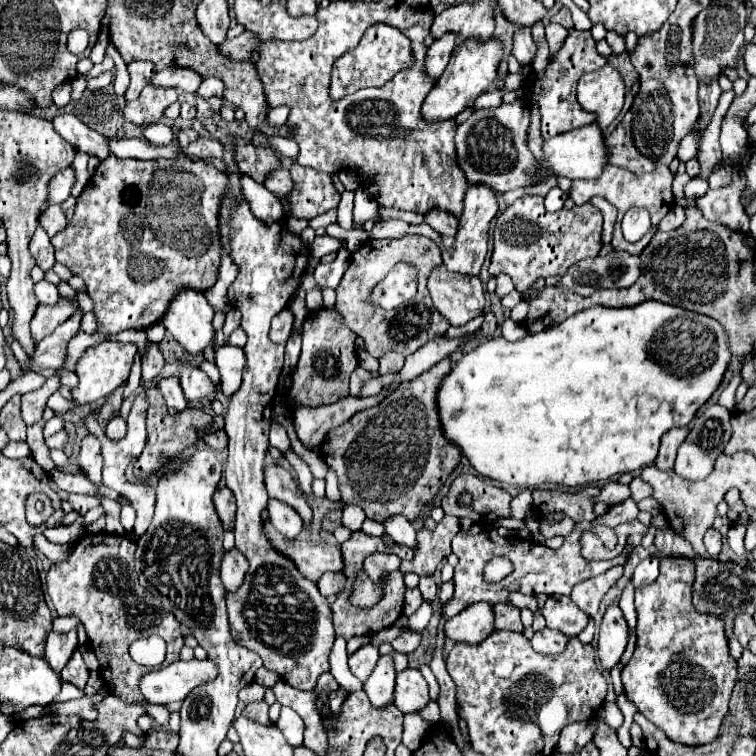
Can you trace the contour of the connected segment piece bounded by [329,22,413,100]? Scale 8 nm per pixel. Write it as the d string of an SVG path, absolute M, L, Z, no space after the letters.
M373 24L365 30L361 42L353 48L347 50L343 56L339 56L333 64L331 72L331 88L329 88L329 98L331 100L341 100L347 94L353 94L361 88L367 86L383 86L387 84L397 72L411 68L413 66L413 50L411 50L411 40L403 36L403 32L395 26L389 24Z

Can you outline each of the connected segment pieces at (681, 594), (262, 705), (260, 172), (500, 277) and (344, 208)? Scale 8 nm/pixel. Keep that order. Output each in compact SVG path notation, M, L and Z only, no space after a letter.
M683 556L661 558L661 574L647 588L635 590L635 610L637 610L637 648L631 662L623 668L621 680L625 696L637 706L637 710L661 728L671 740L699 746L713 742L719 736L721 722L727 714L727 704L731 690L737 682L737 662L729 654L727 636L723 632L723 622L715 614L699 614L691 604L691 584L695 576L695 566Z
M253 702L253 704L247 704L243 708L243 716L245 718L251 718L251 720L263 724L263 726L269 726L271 720L267 716L267 710L269 710L269 704L267 702Z
M235 138L237 144L237 168L243 174L253 176L257 182L263 182L263 178L279 168L279 158L277 154L267 146L259 148L253 146L251 142L245 142L241 138Z
M497 274L497 290L495 290L495 294L499 296L499 298L503 298L503 296L507 296L511 290L513 290L513 282L511 282L511 278L507 276L507 274Z
M349 190L343 192L343 198L341 198L337 210L339 210L337 224L341 228L353 228L353 192L349 192Z

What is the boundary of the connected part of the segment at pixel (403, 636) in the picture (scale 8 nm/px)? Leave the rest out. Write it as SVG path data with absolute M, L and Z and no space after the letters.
M403 626L403 628L401 628L401 634L391 642L391 646L393 646L397 652L403 652L403 654L413 652L419 644L421 644L421 632L419 632L419 630L411 630L411 628L407 628L407 626Z

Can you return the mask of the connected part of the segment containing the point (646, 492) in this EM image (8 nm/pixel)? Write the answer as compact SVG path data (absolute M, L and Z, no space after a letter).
M635 477L630 484L631 497L639 502L644 498L650 497L652 495L652 488L649 484L643 482L640 477Z

